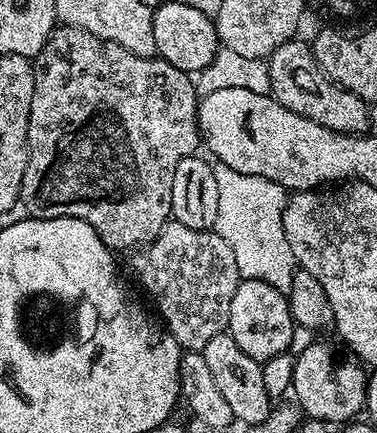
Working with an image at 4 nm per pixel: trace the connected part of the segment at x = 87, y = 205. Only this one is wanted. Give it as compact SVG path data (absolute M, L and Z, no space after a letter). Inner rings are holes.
M63 25L52 28L46 45L42 45L40 52L34 56L32 68L34 69L34 97L30 97L28 160L26 173L22 177L20 202L26 205L29 216L33 219L56 219L60 215L65 215L71 219L86 221L113 252L132 253L141 247L147 247L172 219L170 197L174 194L174 169L178 169L178 161L193 158L197 154L196 146L199 148L202 143L200 125L196 121L198 87L193 76L182 69L174 69L174 65L170 65L165 59L138 57L138 53L130 53L130 49L122 49L122 45L114 41L106 41L94 33L86 33L86 29Z

